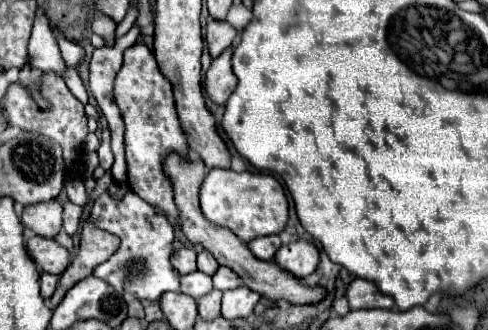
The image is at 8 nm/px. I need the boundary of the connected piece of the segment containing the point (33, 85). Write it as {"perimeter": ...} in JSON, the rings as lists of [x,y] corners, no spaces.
{"perimeter":[[[28,63],[19,73],[19,82],[28,89],[40,108],[48,109],[50,108],[50,104],[39,93],[39,85],[43,74],[43,71],[32,67]]]}

